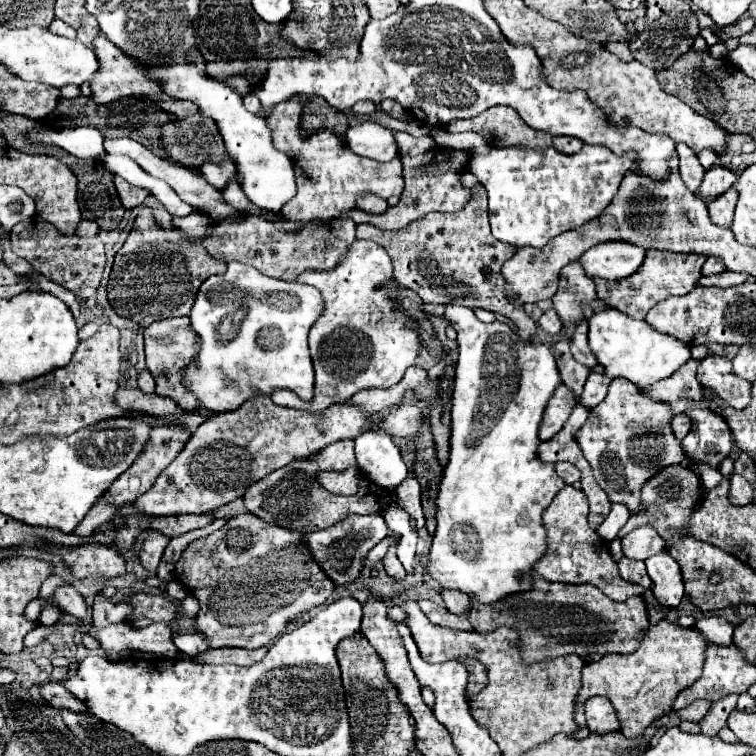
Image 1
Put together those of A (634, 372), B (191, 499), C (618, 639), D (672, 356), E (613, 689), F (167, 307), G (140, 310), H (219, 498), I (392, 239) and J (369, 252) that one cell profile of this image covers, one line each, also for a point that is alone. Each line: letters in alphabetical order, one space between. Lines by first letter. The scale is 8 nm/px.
A D
B H
C
E
F G
I
J

